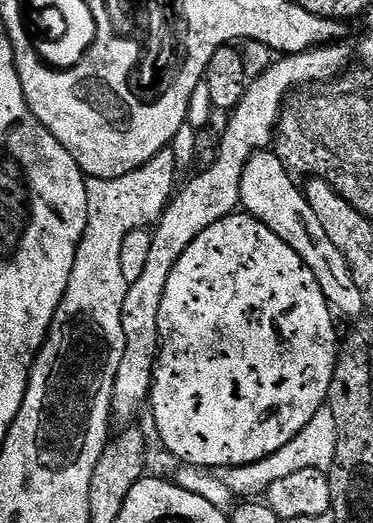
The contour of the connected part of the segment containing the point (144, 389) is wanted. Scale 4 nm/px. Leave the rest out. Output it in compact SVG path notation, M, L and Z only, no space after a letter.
M347 44L316 46L314 50L306 50L300 54L289 54L272 61L268 70L248 85L241 104L237 104L237 108L230 111L228 127L222 138L219 139L216 162L208 171L201 171L192 176L193 178L184 184L183 191L181 191L181 186L178 193L171 198L164 208L158 221L155 222L151 236L151 247L149 248L149 261L145 264L145 269L141 271L141 277L130 283L125 296L123 310L125 356L121 356L121 368L117 368L117 380L112 382L109 387L109 410L116 423L134 423L151 393L151 381L155 375L155 361L159 359L159 343L161 341L159 336L161 296L165 296L165 284L169 284L169 272L173 272L173 268L177 264L177 260L181 260L185 248L189 248L189 244L193 244L193 240L197 240L197 236L201 236L201 232L205 232L205 228L217 224L222 218L228 218L230 214L234 214L240 209L241 176L245 172L245 164L254 154L258 154L259 151L268 149L272 145L279 124L279 114L283 111L283 103L287 101L289 95L304 86L332 81L340 77L352 65L351 50L343 45Z

